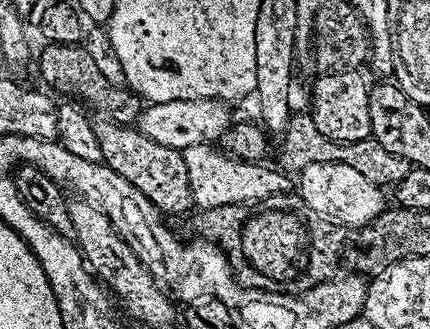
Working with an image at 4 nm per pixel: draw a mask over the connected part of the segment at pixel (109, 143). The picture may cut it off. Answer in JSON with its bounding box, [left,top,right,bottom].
[93,120,192,215]

